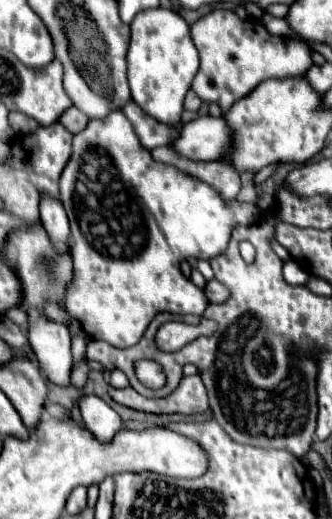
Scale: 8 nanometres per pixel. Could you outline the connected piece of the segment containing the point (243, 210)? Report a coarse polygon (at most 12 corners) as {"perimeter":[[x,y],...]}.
{"perimeter":[[122,111],[74,135],[66,309],[126,349],[202,315],[184,259],[258,207],[152,159]]}

